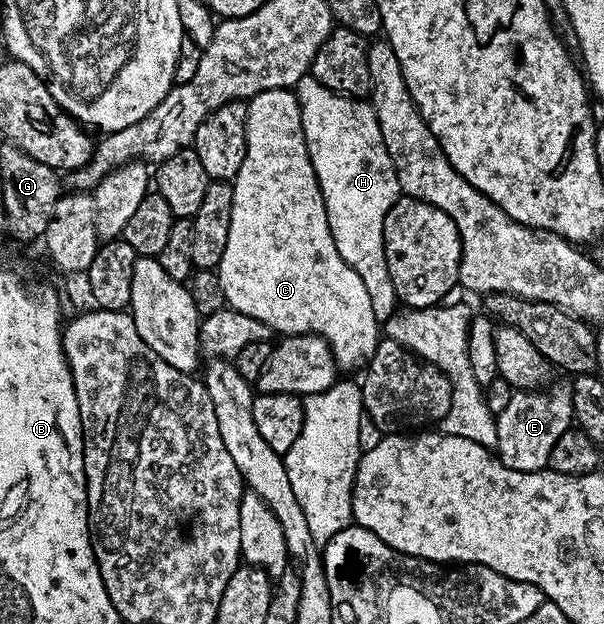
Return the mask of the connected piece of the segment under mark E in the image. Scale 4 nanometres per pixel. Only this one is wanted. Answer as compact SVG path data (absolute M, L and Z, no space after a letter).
M568 385L557 386L554 390L545 389L549 388L514 392L506 410L496 415L498 442L495 453L507 468L528 474L546 469L551 448L555 448L559 436L574 425L572 389Z

